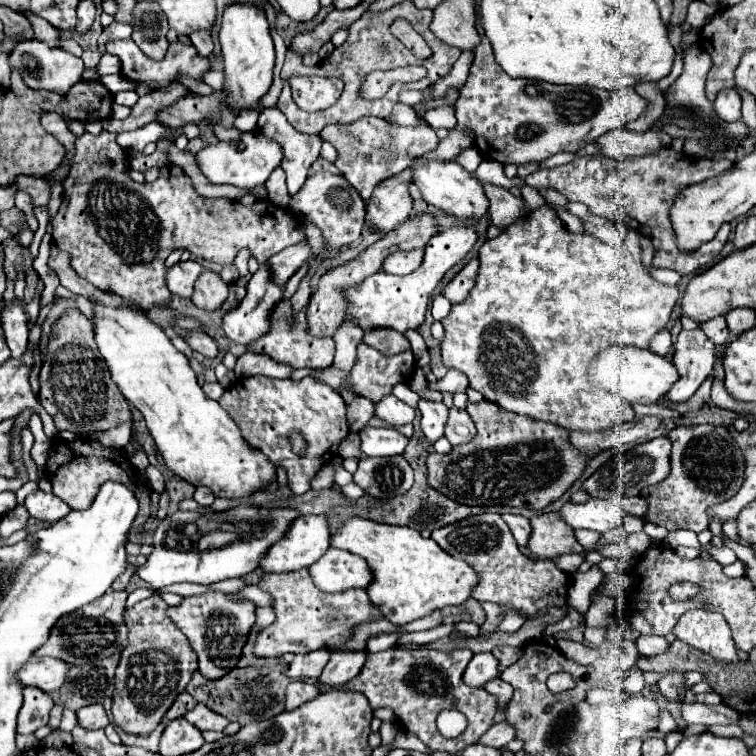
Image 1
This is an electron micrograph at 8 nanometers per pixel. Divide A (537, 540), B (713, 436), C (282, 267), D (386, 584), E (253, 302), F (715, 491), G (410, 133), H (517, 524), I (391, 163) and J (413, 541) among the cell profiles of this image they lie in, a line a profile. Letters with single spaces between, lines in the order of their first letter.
A
B F
C
D J
E
G I
H

